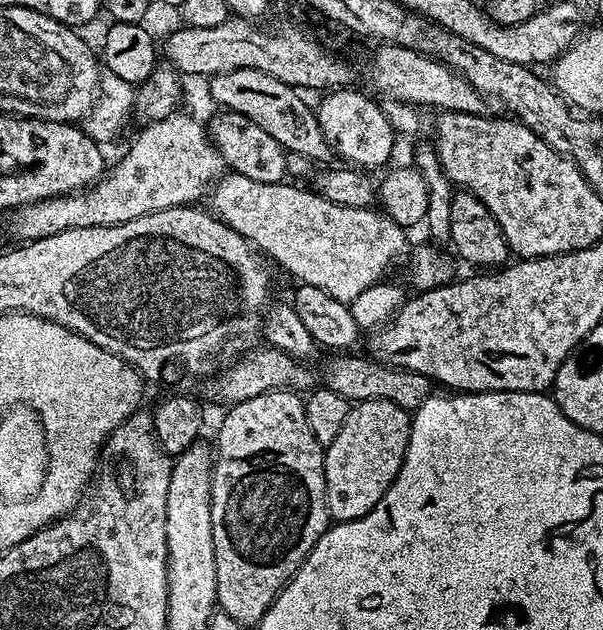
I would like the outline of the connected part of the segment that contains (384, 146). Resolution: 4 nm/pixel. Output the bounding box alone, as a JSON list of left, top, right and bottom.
[316,88,394,168]

